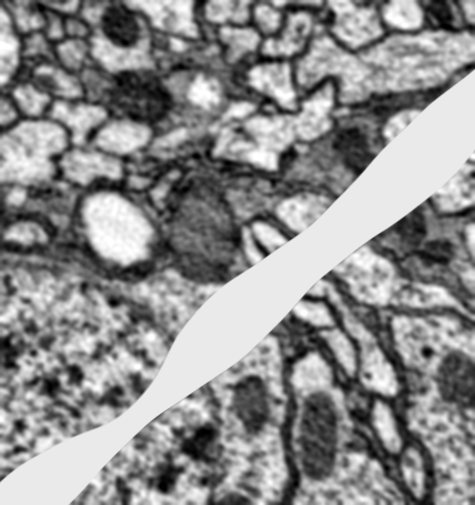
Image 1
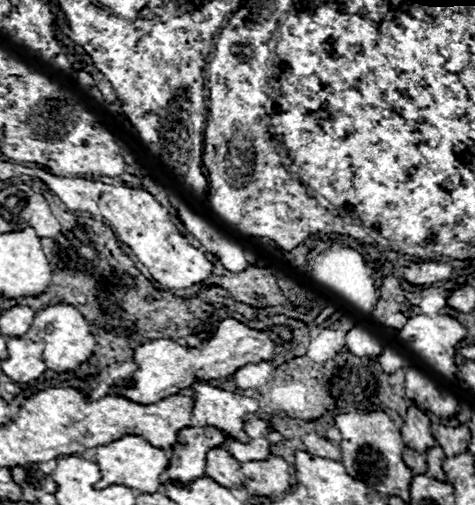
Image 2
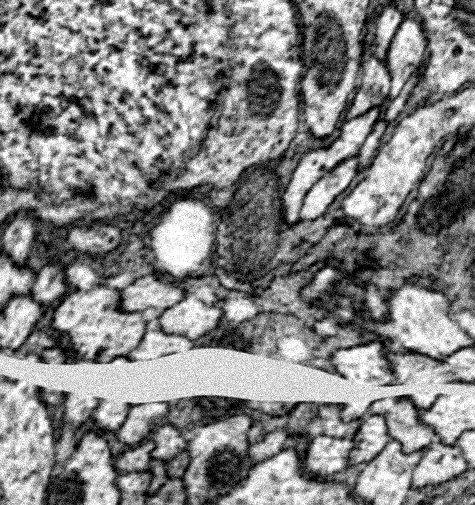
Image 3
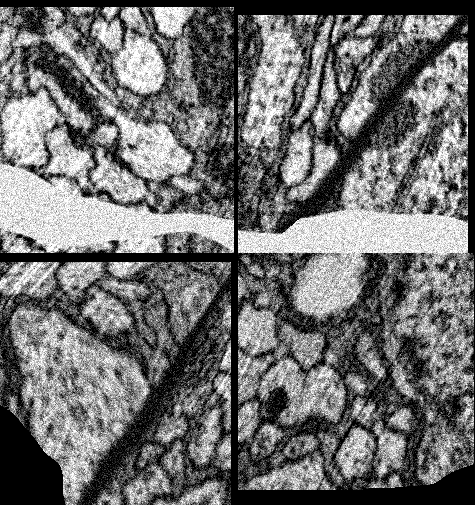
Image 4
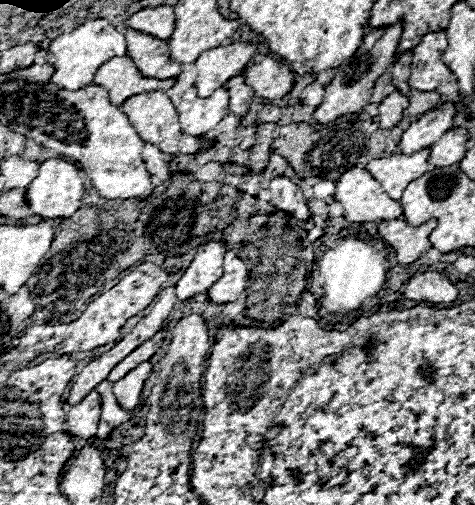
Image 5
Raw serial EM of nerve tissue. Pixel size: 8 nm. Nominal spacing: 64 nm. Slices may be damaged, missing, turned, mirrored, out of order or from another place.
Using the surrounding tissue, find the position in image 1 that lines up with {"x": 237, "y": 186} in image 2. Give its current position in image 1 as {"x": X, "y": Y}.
{"x": 253, "y": 369}

